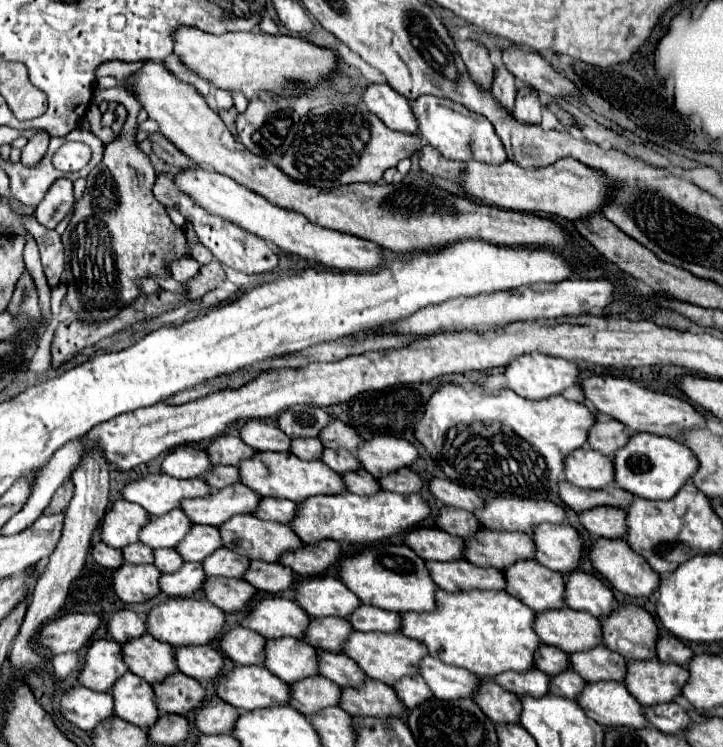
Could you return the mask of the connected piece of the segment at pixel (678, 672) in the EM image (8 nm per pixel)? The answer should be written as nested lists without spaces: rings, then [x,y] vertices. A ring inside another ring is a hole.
[[[627,660],[627,680],[623,684],[631,690],[631,696],[639,700],[643,706],[655,706],[663,702],[671,702],[681,694],[683,684],[687,682],[687,668],[661,660]]]

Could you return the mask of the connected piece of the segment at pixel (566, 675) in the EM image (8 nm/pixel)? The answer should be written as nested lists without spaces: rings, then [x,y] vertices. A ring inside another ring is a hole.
[[[569,668],[567,672],[561,672],[559,676],[553,676],[551,678],[549,692],[551,694],[557,694],[557,696],[563,696],[563,698],[575,700],[579,696],[579,692],[583,690],[583,686],[585,686],[585,680],[577,672],[573,672]]]

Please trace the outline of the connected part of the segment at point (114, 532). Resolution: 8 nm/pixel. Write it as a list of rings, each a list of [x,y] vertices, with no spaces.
[[[117,500],[101,520],[101,540],[113,548],[135,544],[139,542],[139,530],[145,526],[147,520],[149,514],[139,508],[139,504]]]

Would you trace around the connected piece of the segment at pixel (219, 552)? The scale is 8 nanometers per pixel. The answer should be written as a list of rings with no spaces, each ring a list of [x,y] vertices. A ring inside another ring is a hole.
[[[217,548],[211,556],[207,556],[207,560],[203,560],[203,570],[207,572],[207,576],[243,578],[247,564],[247,556],[239,556],[227,548]]]

